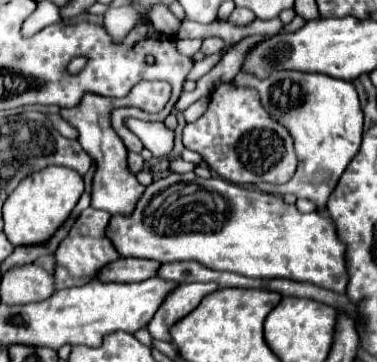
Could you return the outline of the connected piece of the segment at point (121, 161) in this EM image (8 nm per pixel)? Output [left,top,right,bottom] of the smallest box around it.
[60,94,146,216]

